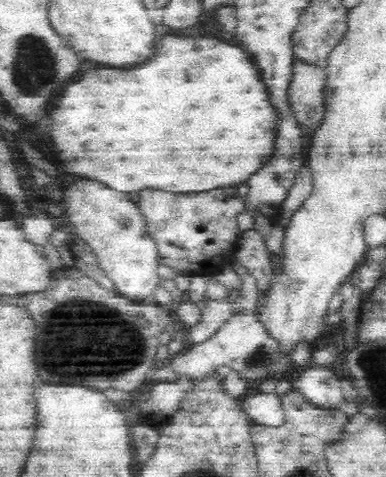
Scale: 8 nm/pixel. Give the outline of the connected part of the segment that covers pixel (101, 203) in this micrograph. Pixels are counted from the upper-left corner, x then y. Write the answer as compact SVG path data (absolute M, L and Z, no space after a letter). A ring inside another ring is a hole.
M75 181L65 185L65 207L67 217L76 232L93 248L99 265L114 281L119 291L135 297L145 297L150 301L151 295L159 285L157 268L160 263L160 253L157 240L146 228L146 217L138 206L136 199L111 191L109 187L101 187L101 183L93 181Z

